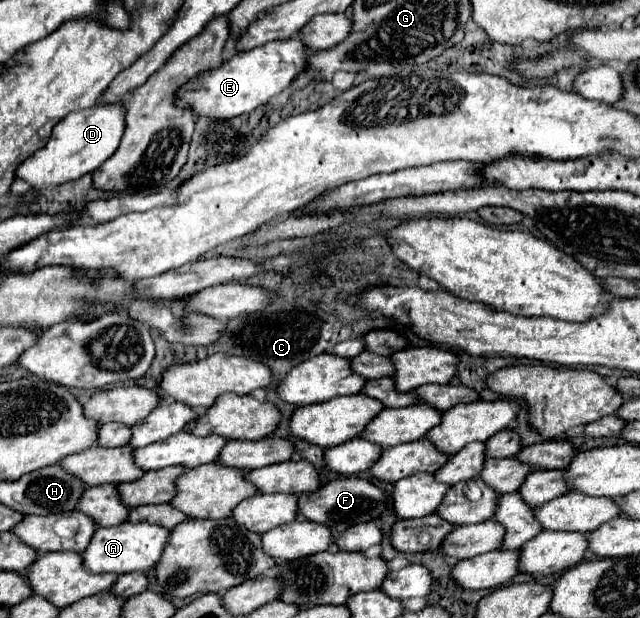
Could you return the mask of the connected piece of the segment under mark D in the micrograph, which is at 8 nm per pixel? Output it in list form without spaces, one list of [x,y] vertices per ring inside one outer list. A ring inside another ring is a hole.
[[[95,104],[93,108],[73,112],[65,116],[55,128],[49,138],[49,142],[37,150],[33,156],[29,156],[17,170],[17,178],[27,180],[33,188],[43,186],[59,186],[69,180],[81,178],[93,170],[97,170],[107,158],[111,158],[121,142],[125,130],[125,108],[121,106],[101,106]]]

